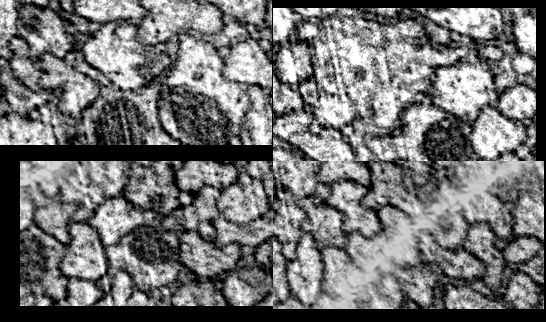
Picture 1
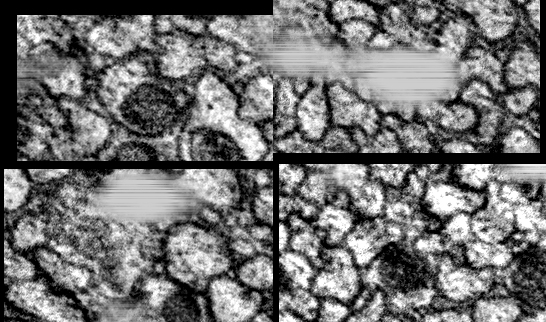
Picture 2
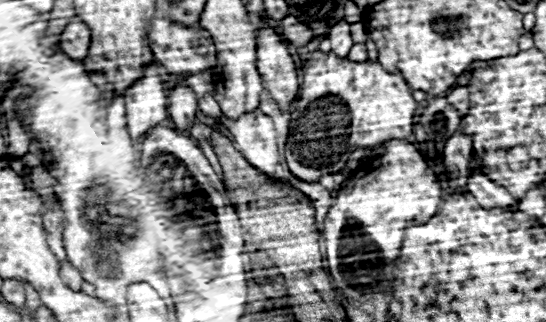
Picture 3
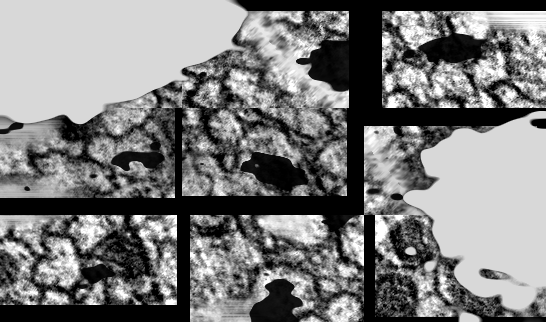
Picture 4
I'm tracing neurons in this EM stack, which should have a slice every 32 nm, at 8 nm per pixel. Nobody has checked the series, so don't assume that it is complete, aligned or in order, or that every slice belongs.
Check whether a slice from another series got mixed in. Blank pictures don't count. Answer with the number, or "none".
3

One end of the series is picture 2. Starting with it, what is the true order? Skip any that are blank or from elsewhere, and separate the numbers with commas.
2, 4, 1

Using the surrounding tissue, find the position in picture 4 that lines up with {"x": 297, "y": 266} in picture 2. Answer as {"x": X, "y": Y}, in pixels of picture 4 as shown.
{"x": 20, "y": 253}

